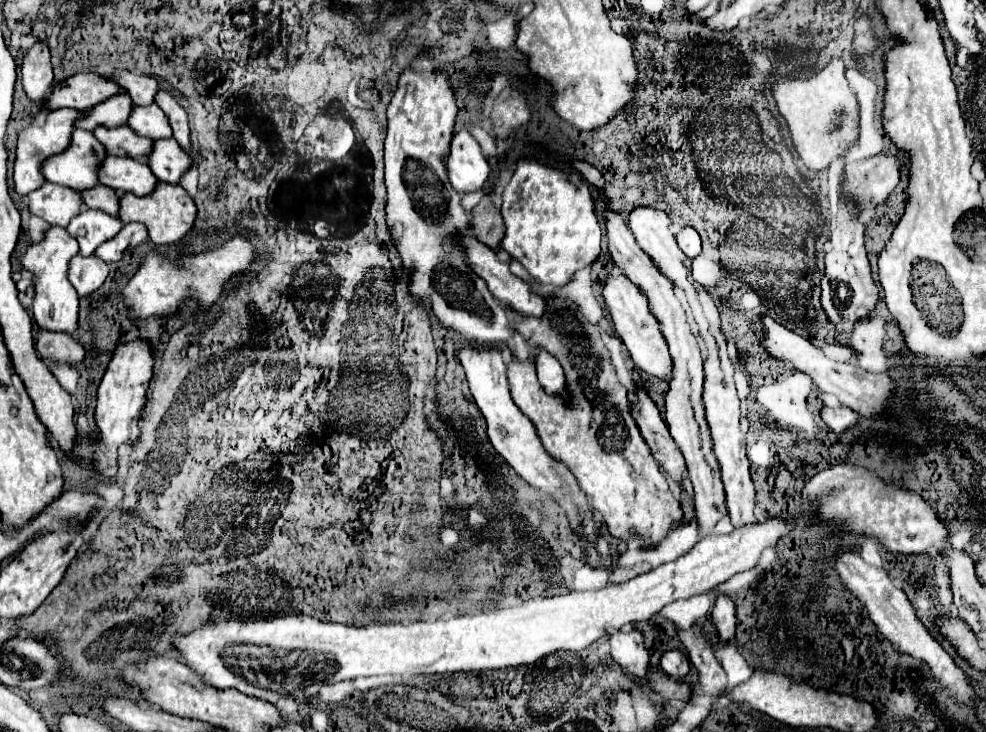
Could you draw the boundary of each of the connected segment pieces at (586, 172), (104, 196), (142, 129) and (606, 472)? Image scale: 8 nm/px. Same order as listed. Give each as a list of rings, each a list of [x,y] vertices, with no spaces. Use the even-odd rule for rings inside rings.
[[[573,161],[573,167],[575,167],[577,171],[581,171],[581,173],[583,173],[583,177],[585,177],[591,185],[595,185],[597,189],[603,189],[603,187],[605,187],[605,179],[603,179],[603,175],[601,175],[595,167],[591,167],[589,163]]]
[[[97,185],[93,189],[83,191],[81,199],[89,209],[101,209],[109,215],[117,215],[119,211],[119,195],[111,187],[105,187],[105,185]]]
[[[155,103],[147,107],[133,107],[127,125],[141,137],[149,137],[149,139],[169,139],[171,137],[169,121]]]
[[[559,291],[543,297],[547,311],[541,317],[523,317],[513,323],[513,329],[533,351],[527,361],[521,361],[511,351],[511,361],[507,363],[511,397],[537,427],[547,453],[571,469],[589,497],[591,507],[603,515],[609,533],[629,539],[629,529],[635,527],[639,535],[651,537],[651,545],[657,545],[667,535],[673,521],[681,523],[683,511],[679,501],[669,491],[665,477],[659,473],[659,467],[631,417],[627,389],[617,377],[597,327],[585,321],[577,305]],[[537,349],[549,351],[561,363],[567,373],[567,387],[571,387],[571,399],[559,399],[559,395],[547,395],[543,391],[535,373]]]

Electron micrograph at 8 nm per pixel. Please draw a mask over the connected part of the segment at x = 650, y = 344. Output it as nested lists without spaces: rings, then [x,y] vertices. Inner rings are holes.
[[[615,271],[615,275],[607,277],[603,297],[605,297],[605,303],[607,303],[609,311],[611,311],[615,329],[617,329],[619,337],[623,339],[623,343],[627,345],[627,351],[629,351],[631,359],[635,361],[635,365],[641,371],[645,371],[645,373],[649,373],[649,375],[653,375],[657,379],[669,381],[671,379],[671,355],[669,355],[665,337],[659,331],[661,327],[659,327],[657,319],[651,315],[649,303],[643,297],[643,293],[633,283],[629,283],[627,277],[623,277],[621,273]]]

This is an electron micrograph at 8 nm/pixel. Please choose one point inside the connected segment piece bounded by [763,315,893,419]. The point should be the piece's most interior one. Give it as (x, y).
(867, 393)

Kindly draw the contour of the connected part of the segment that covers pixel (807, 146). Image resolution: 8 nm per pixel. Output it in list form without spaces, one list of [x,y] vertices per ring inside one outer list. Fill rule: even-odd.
[[[833,59],[825,69],[821,69],[815,77],[807,81],[777,81],[773,85],[773,97],[777,101],[779,113],[785,117],[791,129],[793,145],[809,169],[821,171],[843,161],[847,151],[855,145],[859,135],[859,103],[847,87],[845,65],[839,59]]]

